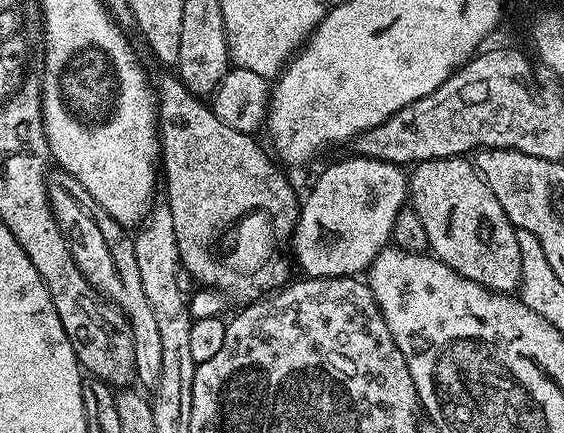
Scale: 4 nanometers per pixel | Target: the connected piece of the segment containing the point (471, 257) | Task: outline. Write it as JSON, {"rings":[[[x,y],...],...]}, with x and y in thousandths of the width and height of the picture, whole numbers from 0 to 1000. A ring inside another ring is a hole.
{"rings":[[[830,365],[759,367],[738,379],[722,404],[722,460],[729,485],[750,510],[761,580],[807,630],[872,672],[910,677],[922,665],[913,527]]]}

